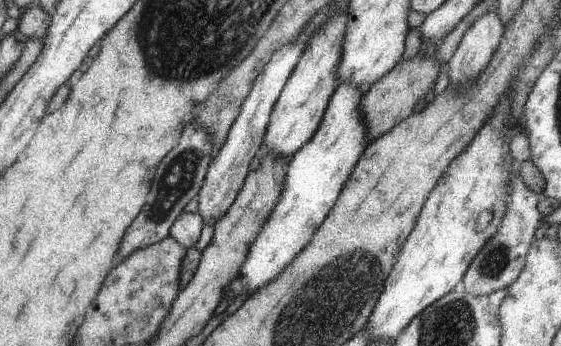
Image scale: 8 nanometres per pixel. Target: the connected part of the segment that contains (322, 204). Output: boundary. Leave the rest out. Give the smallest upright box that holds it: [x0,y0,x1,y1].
[223,81,371,301]

